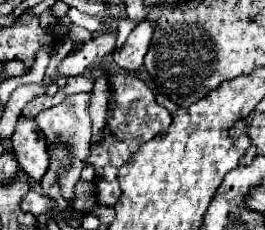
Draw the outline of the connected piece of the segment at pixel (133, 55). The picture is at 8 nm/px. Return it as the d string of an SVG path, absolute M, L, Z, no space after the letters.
M143 19L129 35L127 43L113 53L113 59L115 63L121 67L121 69L127 69L127 71L139 71L143 67L143 57L147 53L147 47L149 47L149 41L151 41L151 33L153 33L153 23Z

